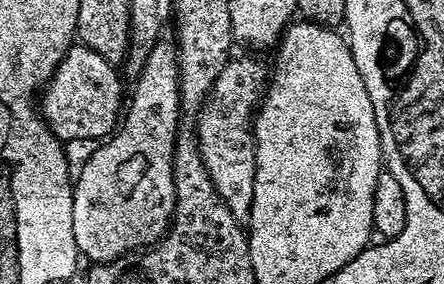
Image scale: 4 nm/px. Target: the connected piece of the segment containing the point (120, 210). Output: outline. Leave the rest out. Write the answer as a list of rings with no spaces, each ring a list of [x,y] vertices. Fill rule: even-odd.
[[[162,37],[151,49],[150,55],[146,59],[140,74],[136,76],[137,84],[133,87],[133,100],[128,100],[127,110],[123,115],[123,122],[114,130],[113,134],[108,136],[100,144],[100,147],[92,154],[91,159],[83,165],[82,172],[75,178],[73,184],[73,228],[75,229],[75,245],[78,252],[82,256],[85,255],[94,264],[109,263],[113,259],[117,259],[120,255],[128,255],[132,252],[142,250],[158,243],[165,232],[169,229],[169,224],[173,222],[173,210],[175,209],[175,181],[173,176],[173,150],[177,144],[177,129],[182,122],[181,114],[181,98],[179,97],[179,89],[177,88],[177,44],[172,38]]]

